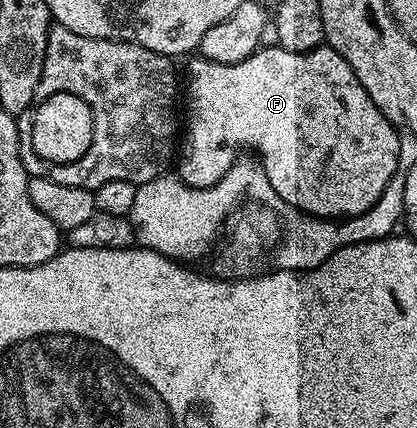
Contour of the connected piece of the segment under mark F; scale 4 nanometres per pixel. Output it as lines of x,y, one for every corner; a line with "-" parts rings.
268,45
261,46
253,55
246,57
246,61
241,63
231,63
222,65
221,63
211,63
208,59
192,57
188,63
188,132
183,132
182,146
178,151
178,163
180,159
180,171
178,177
186,185
191,187
209,187
220,180
236,163
238,153
243,147
249,147
258,156
259,162
264,164
264,172
274,189
276,199
279,202
289,203
292,209
297,212
313,216
318,219
349,219
352,215
361,215
382,197
382,189
386,189
388,182
394,175
395,167
398,165
398,153
401,132
392,126
392,122
385,117
370,101
366,89
354,77
354,69
346,65
346,61
332,47
321,45
312,51
286,51
277,50
277,55
272,55
273,48

